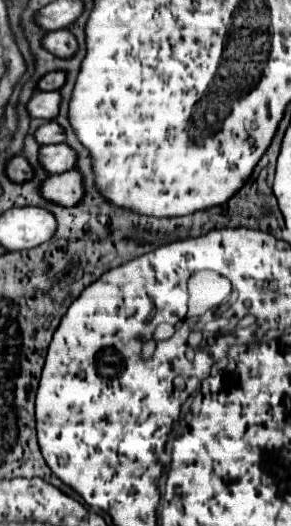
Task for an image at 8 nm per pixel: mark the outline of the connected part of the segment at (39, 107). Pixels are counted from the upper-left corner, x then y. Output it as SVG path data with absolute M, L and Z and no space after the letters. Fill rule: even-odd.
M37 92L27 104L27 112L31 118L51 120L59 112L59 102L61 102L59 92Z

